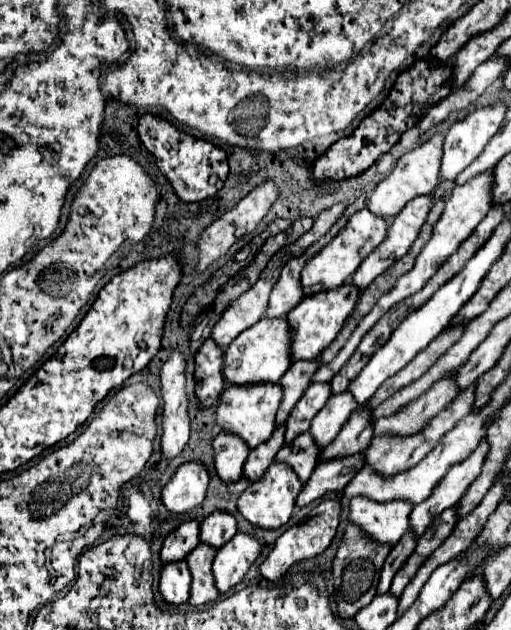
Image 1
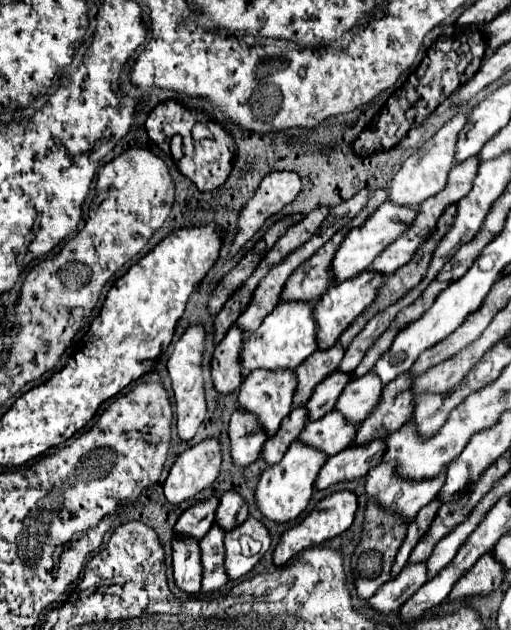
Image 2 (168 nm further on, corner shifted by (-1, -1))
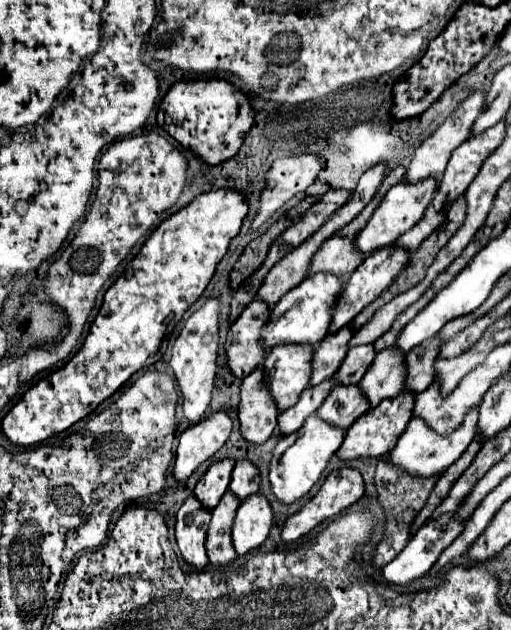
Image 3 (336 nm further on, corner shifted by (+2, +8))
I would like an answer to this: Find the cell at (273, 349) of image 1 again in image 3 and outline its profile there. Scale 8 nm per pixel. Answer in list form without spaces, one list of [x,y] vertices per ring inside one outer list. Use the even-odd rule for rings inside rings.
[[[315,273],[301,281],[297,287],[287,291],[279,303],[271,309],[271,315],[261,329],[261,339],[267,349],[289,343],[289,345],[317,345],[327,333],[331,323],[331,305],[335,305],[335,297],[339,295],[341,279],[329,273]]]

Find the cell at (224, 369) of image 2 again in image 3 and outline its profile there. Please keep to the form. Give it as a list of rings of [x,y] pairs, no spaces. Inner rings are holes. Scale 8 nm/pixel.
[[[255,299],[227,331],[227,365],[235,377],[247,377],[255,367],[259,367],[259,361],[263,361],[265,349],[259,345],[259,329],[265,325],[267,313],[269,307]]]

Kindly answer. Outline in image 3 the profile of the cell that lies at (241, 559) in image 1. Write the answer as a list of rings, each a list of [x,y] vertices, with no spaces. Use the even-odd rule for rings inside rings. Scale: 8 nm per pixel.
[[[259,493],[241,501],[235,521],[233,521],[233,545],[237,555],[245,555],[259,547],[271,529],[273,513],[267,499]]]

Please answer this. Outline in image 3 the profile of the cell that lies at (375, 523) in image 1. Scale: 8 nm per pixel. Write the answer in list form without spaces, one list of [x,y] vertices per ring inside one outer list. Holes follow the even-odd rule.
[[[467,413],[467,421],[463,421],[463,425],[451,437],[439,437],[437,433],[431,433],[431,429],[423,425],[423,421],[411,419],[407,423],[407,429],[401,433],[395,449],[387,455],[387,463],[401,467],[413,477],[421,477],[421,479],[435,477],[461,457],[461,453],[467,449],[473,437],[475,437],[475,413]]]

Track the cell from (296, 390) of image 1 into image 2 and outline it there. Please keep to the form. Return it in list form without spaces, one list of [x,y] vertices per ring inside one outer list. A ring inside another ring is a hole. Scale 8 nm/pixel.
[[[334,344],[330,350],[316,350],[302,366],[298,366],[298,388],[294,394],[294,406],[306,404],[314,392],[314,388],[332,372],[338,370],[338,364],[344,356],[344,348],[340,344]]]

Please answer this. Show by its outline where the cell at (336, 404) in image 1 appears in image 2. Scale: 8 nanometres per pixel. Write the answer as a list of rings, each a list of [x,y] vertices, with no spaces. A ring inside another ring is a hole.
[[[372,372],[354,378],[340,394],[336,410],[346,414],[350,422],[364,422],[374,412],[374,406],[378,406],[378,398],[382,396],[382,386],[384,384],[380,382],[380,378]]]

